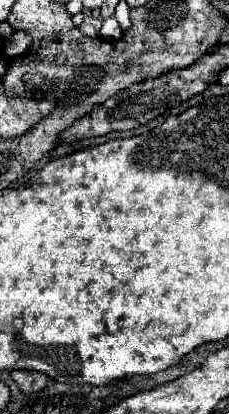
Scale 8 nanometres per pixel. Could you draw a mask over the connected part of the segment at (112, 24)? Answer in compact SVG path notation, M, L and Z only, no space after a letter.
M110 16L110 18L104 20L102 30L100 30L100 36L102 38L110 38L110 40L122 38L122 28L120 28L120 24L118 24L118 20L114 16Z

